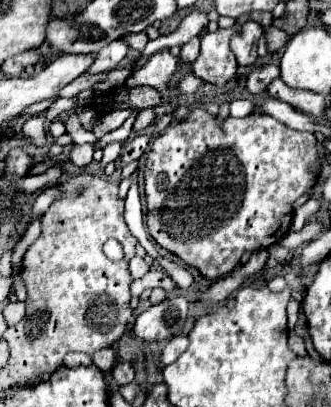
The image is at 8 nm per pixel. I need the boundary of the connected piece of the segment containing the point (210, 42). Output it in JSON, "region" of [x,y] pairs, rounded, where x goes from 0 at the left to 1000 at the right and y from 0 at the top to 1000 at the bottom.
{"region":[[[710,66],[656,71],[650,81],[619,81],[607,91],[607,130],[577,160],[589,189],[644,204],[656,214],[686,209],[716,179],[716,150],[692,120],[692,96],[704,91]]]}

